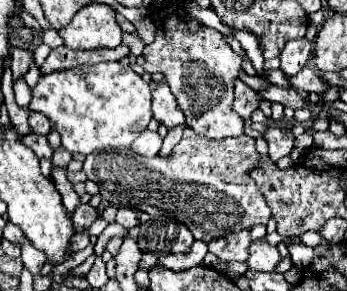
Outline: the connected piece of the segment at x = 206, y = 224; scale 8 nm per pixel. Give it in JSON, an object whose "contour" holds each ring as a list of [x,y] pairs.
{"contour":[[[186,127],[182,141],[166,159],[160,155],[142,157],[128,147],[96,151],[86,157],[84,173],[100,187],[106,203],[124,205],[148,215],[170,215],[184,223],[194,239],[210,243],[216,237],[268,223],[270,209],[250,179],[256,157],[254,139],[248,135],[212,141]]]}

